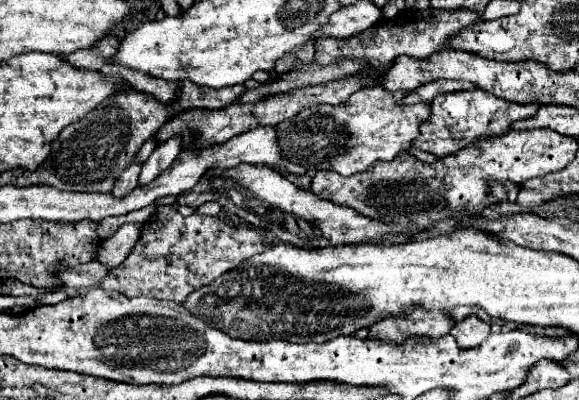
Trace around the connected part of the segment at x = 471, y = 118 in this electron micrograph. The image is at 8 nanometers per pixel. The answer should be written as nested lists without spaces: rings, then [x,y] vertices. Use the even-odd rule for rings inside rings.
[[[480,88],[440,94],[440,96],[436,96],[436,100],[430,102],[430,118],[424,124],[420,124],[420,136],[416,140],[412,140],[412,146],[440,158],[440,156],[458,152],[460,148],[464,148],[480,138],[488,138],[488,136],[496,138],[496,136],[508,132],[510,124],[514,120],[534,116],[536,110],[538,110],[538,104],[526,104],[526,106],[512,104],[512,102],[500,100]]]

